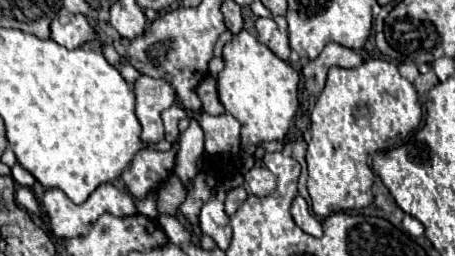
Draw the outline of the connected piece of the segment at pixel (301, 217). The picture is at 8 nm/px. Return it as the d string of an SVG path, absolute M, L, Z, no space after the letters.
M297 196L295 200L293 200L293 204L291 204L291 216L293 216L293 220L295 220L295 224L301 228L301 230L305 230L307 234L311 234L311 236L315 236L315 238L319 238L323 232L321 232L321 222L309 212L309 206L307 206L307 202L301 198L301 196Z

